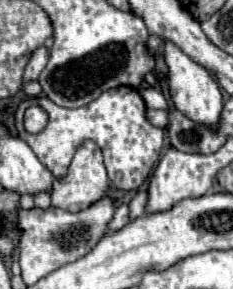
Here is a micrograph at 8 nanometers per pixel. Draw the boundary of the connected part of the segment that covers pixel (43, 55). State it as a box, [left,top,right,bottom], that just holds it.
[23,47,49,83]

